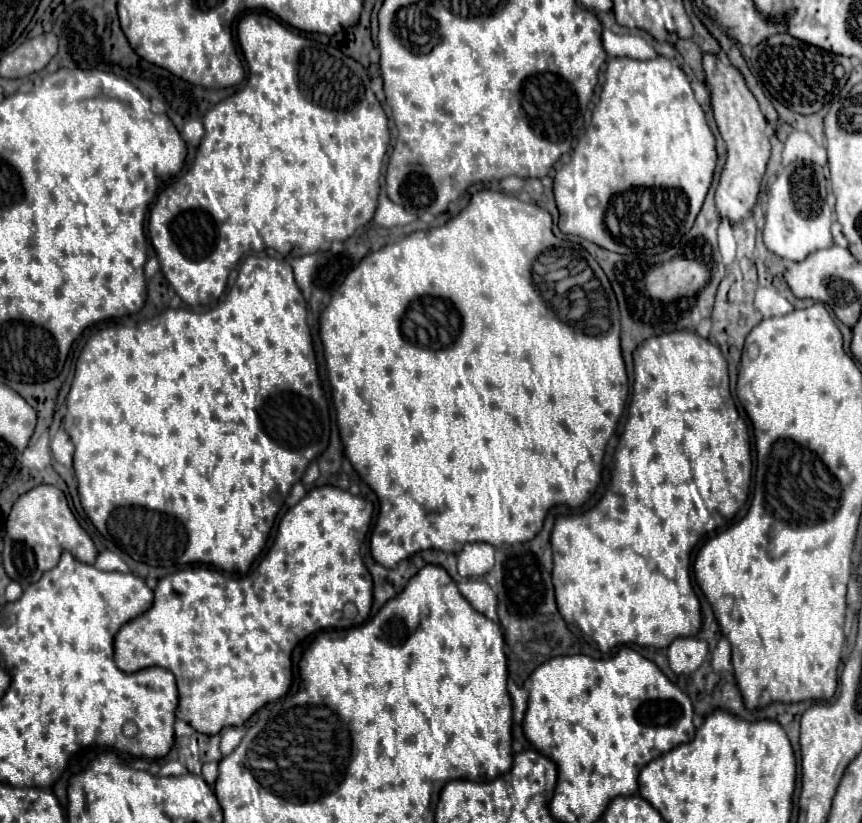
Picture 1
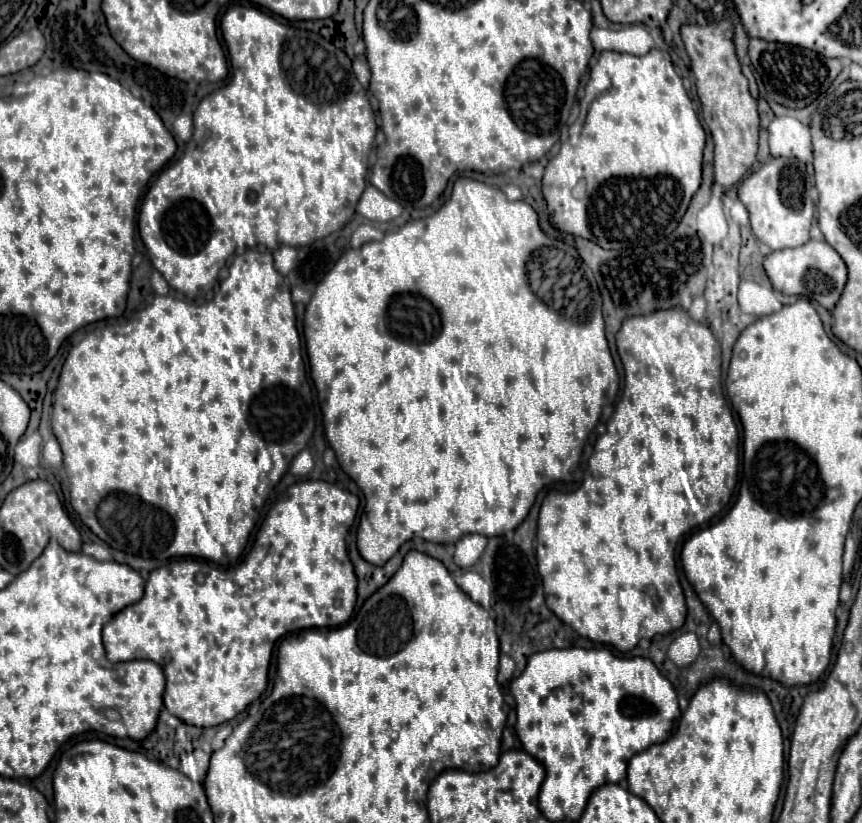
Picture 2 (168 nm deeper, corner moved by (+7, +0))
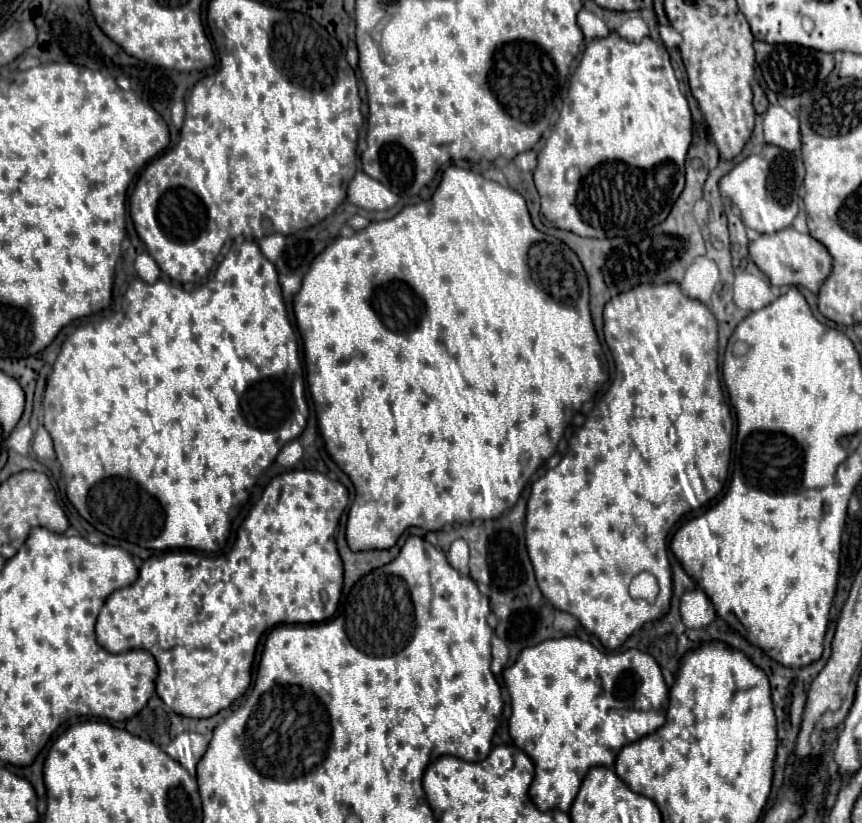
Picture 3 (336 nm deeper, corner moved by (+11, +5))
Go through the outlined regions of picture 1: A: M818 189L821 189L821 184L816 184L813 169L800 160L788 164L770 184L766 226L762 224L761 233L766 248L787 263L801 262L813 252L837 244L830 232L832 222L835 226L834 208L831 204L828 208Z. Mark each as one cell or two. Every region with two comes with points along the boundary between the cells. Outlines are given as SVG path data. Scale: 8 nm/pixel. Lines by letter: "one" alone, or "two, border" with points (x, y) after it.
A: one

